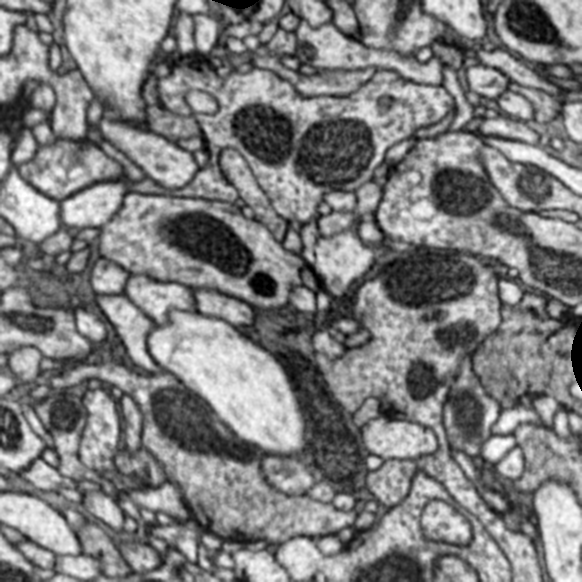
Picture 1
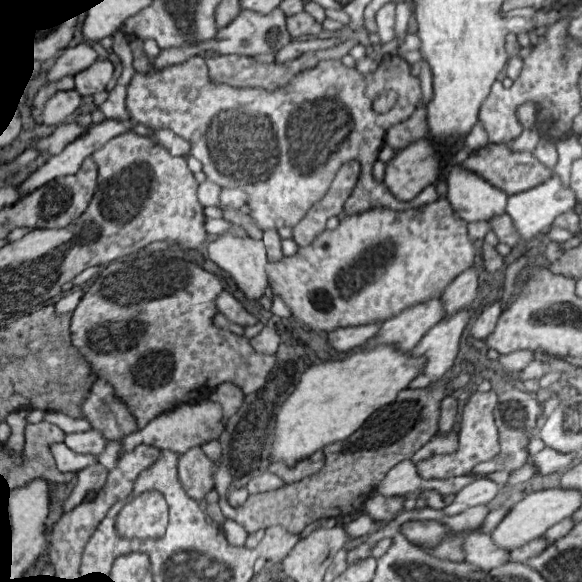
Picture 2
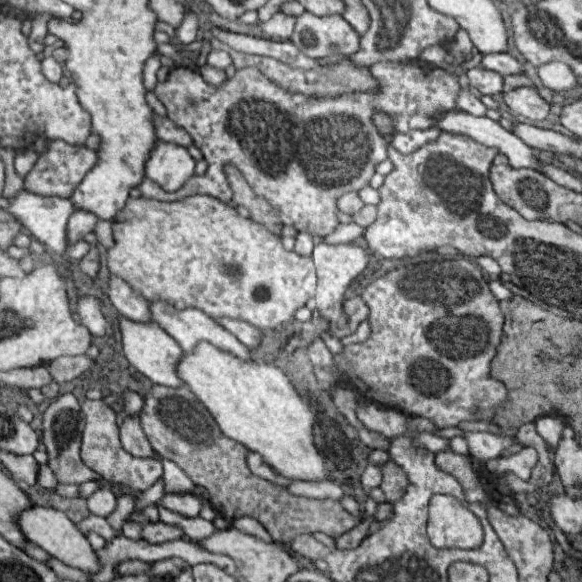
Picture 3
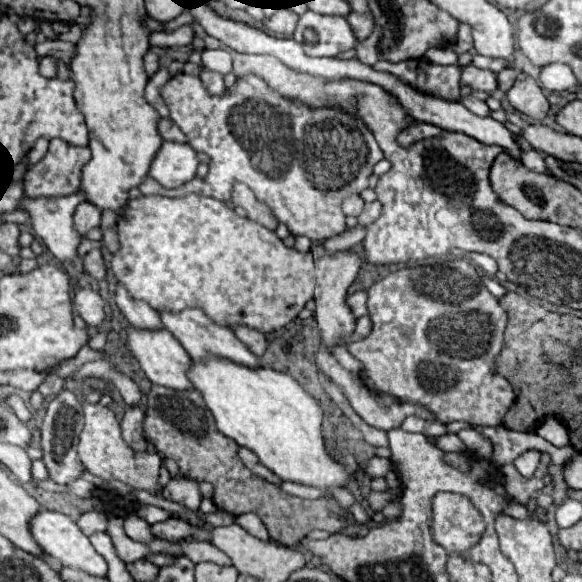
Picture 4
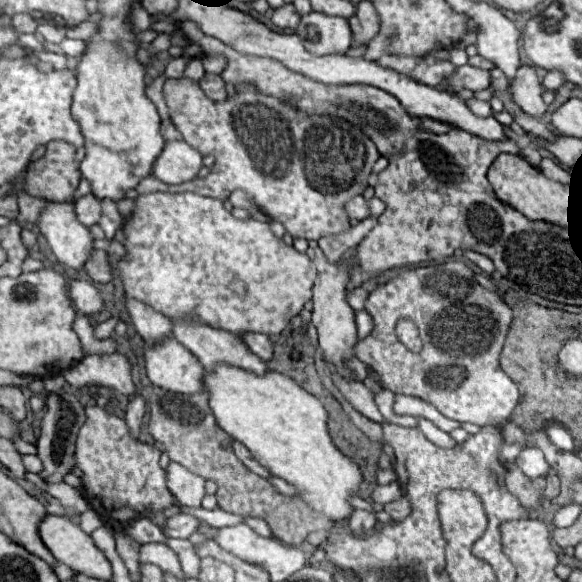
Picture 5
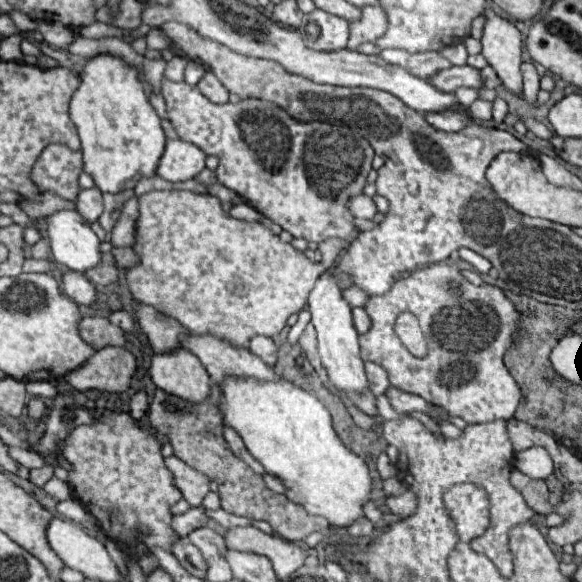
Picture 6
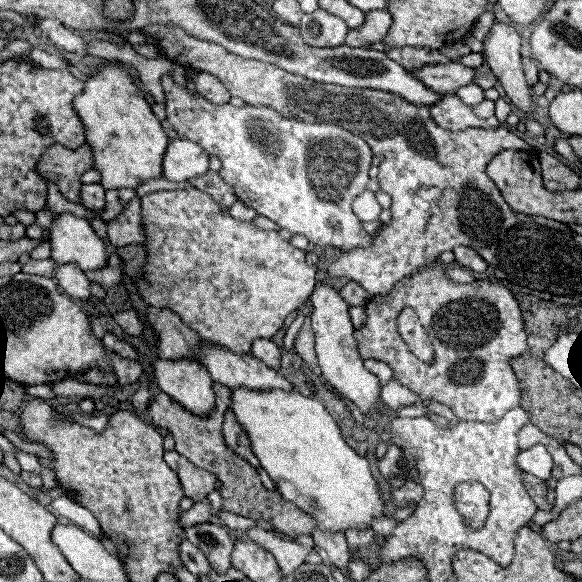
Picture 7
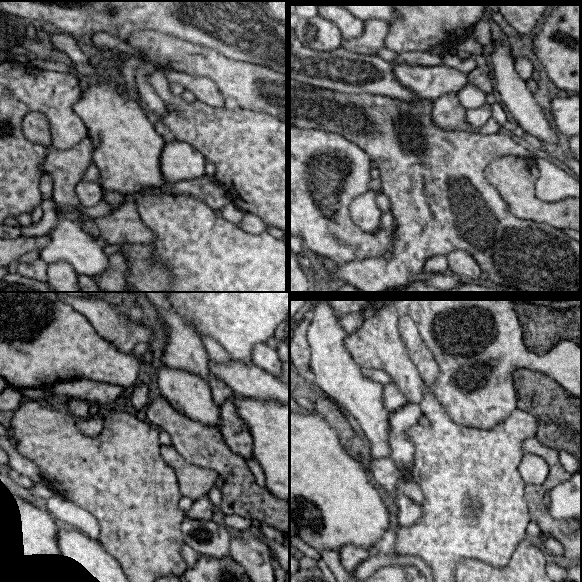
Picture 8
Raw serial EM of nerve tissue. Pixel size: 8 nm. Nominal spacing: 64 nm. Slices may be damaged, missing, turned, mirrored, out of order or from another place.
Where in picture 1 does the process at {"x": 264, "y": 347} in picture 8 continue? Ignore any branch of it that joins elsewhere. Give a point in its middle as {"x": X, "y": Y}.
{"x": 237, "y": 313}

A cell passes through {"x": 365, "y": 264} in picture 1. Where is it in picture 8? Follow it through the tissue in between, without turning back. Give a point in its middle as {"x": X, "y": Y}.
{"x": 338, "y": 375}

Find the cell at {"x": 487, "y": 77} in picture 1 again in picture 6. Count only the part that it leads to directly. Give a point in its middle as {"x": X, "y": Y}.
{"x": 449, "y": 81}

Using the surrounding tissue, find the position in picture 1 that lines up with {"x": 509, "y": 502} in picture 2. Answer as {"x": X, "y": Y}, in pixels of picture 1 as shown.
{"x": 70, "y": 512}

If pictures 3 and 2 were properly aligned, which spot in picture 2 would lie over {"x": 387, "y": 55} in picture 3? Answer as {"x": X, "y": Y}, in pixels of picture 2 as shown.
{"x": 192, "y": 52}

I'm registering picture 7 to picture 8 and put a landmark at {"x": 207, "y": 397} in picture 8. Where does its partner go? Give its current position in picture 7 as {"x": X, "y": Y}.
{"x": 211, "y": 396}

